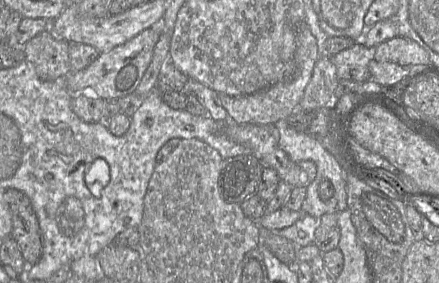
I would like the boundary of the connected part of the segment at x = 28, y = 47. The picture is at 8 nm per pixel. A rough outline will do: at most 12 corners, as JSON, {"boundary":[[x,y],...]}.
{"boundary":[[45,30],[23,45],[37,76],[70,73],[69,43]]}

